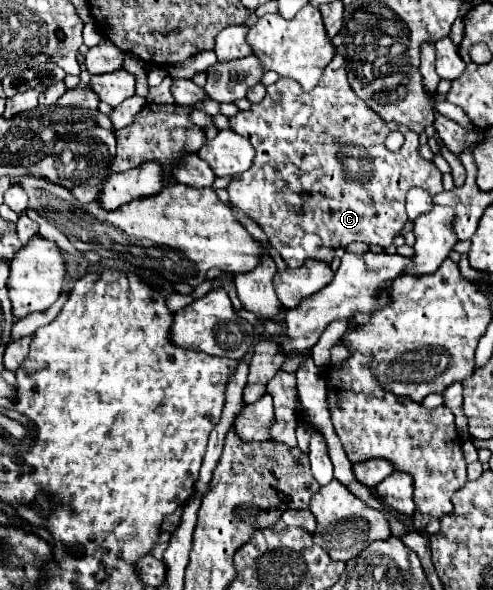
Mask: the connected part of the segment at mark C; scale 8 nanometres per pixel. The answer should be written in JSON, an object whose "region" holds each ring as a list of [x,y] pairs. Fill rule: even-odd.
{"region":[[[335,53],[333,61],[325,67],[315,89],[305,93],[293,79],[279,79],[267,87],[267,95],[261,103],[229,117],[229,127],[237,135],[249,139],[257,151],[253,167],[241,173],[241,177],[233,177],[227,185],[229,205],[245,213],[265,231],[269,243],[291,269],[301,267],[307,259],[331,263],[331,253],[353,241],[379,245],[383,249],[389,247],[395,235],[405,227],[407,191],[411,187],[421,187],[431,195],[443,191],[439,169],[417,155],[419,135],[405,125],[385,123],[377,113],[369,111],[347,83],[345,59],[339,57],[339,53]],[[391,131],[401,131],[405,135],[405,143],[397,153],[385,149],[385,139]],[[347,159],[371,159],[371,173],[365,173],[365,179],[347,177]],[[301,193],[309,193],[309,201],[303,201]]]}

